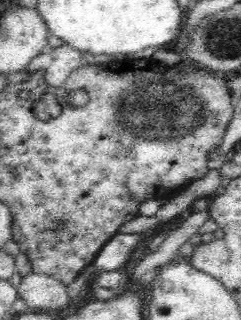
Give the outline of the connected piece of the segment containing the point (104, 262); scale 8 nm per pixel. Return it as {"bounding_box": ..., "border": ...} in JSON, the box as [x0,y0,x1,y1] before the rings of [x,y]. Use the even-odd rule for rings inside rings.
{"bounding_box":[92,233,140,271],"border":[[[117,233],[100,248],[92,264],[102,271],[123,269],[140,237],[139,234]]]}

